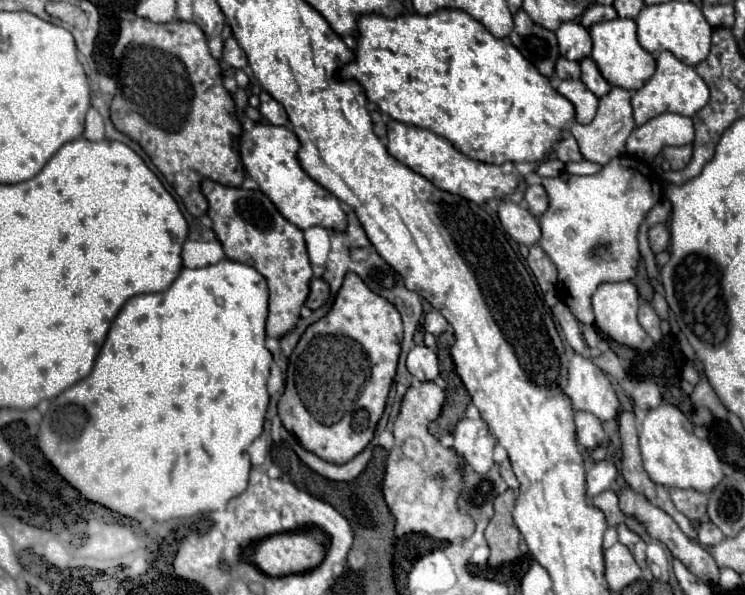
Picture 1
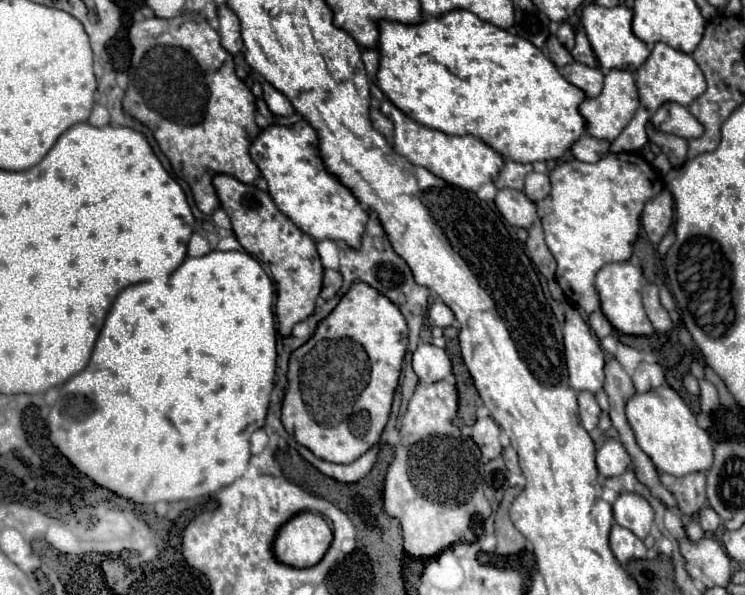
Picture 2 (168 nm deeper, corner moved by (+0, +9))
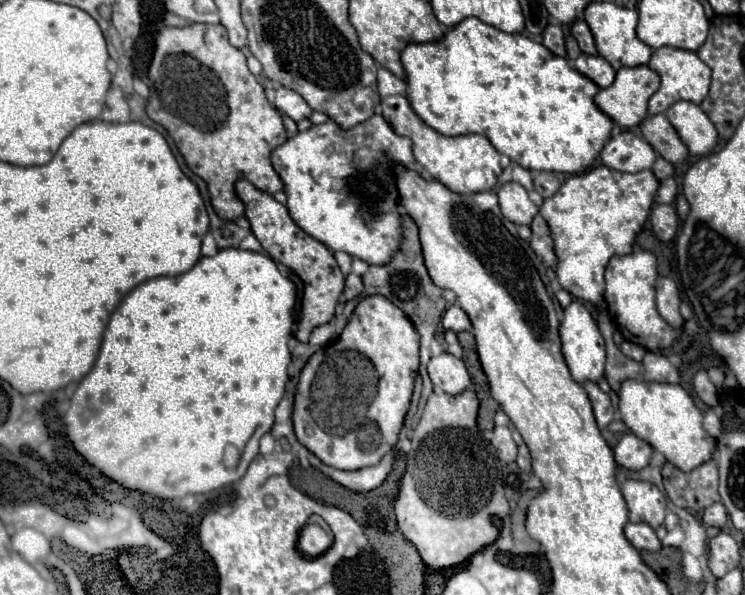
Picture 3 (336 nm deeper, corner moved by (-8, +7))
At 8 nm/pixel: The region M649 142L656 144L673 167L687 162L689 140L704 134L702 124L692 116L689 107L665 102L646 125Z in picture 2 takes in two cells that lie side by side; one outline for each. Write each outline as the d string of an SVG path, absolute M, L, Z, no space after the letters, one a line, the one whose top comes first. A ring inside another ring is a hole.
M665 102L660 106L650 118L649 124L659 132L681 136L688 141L704 134L704 127L692 116L689 107L676 102Z
M647 124L646 128L649 142L659 147L659 150L668 157L671 166L682 166L684 162L687 162L689 141L686 138L659 132L651 124Z

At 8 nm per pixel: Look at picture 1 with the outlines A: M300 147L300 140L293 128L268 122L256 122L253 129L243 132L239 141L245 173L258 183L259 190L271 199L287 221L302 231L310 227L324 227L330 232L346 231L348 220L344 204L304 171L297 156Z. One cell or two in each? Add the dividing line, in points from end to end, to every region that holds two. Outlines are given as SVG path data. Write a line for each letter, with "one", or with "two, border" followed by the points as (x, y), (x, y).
A: one

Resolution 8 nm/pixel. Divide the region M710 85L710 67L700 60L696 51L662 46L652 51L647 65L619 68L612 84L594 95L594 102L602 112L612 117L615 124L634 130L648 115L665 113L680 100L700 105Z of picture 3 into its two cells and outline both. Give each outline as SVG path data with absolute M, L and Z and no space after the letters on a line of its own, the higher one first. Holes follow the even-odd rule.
M662 46L652 51L652 56L647 64L649 68L660 75L660 87L650 96L648 101L648 115L662 114L680 100L687 100L700 105L706 98L711 85L710 67L700 60L696 51Z
M647 65L619 68L612 84L594 95L594 102L602 112L612 117L615 124L629 130L638 129L640 122L648 117L648 101L660 87L660 81L660 75Z

